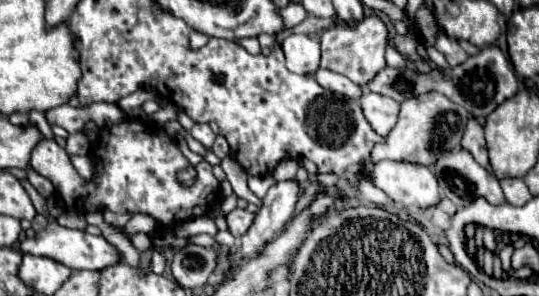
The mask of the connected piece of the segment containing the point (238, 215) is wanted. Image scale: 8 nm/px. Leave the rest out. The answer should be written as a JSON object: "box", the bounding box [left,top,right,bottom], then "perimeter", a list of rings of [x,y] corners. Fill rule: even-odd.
{"box":[228,209,254,237],"perimeter":[[[234,209],[228,217],[228,231],[234,235],[234,237],[240,237],[242,233],[246,233],[246,229],[252,225],[254,221],[254,213],[250,213],[248,209]]]}

